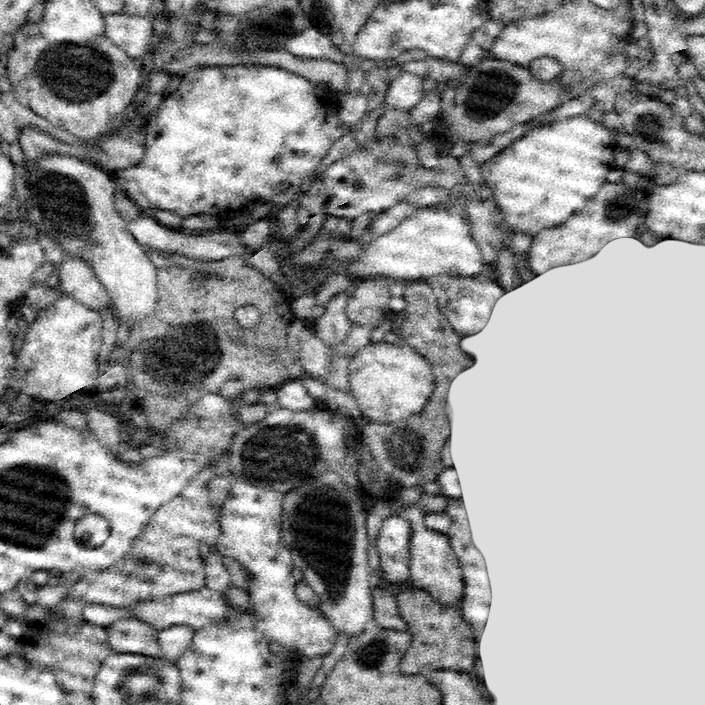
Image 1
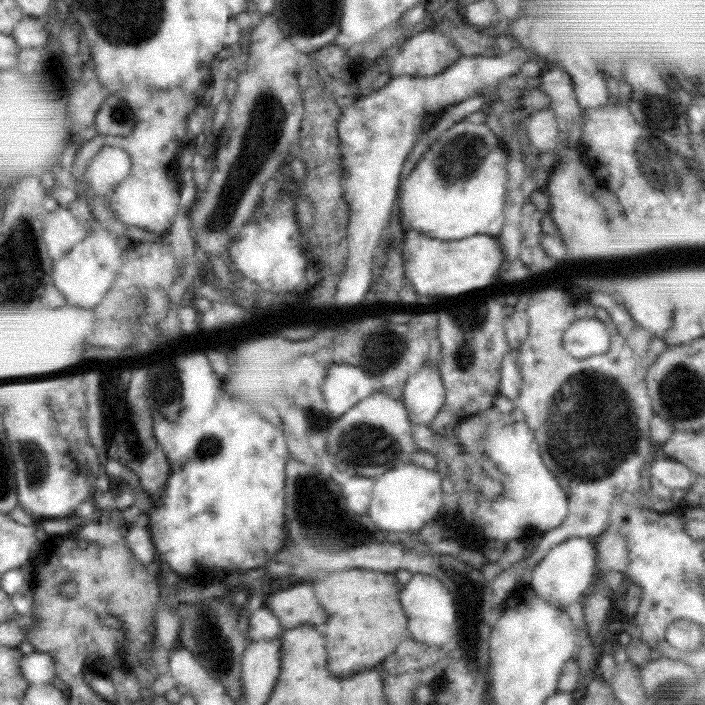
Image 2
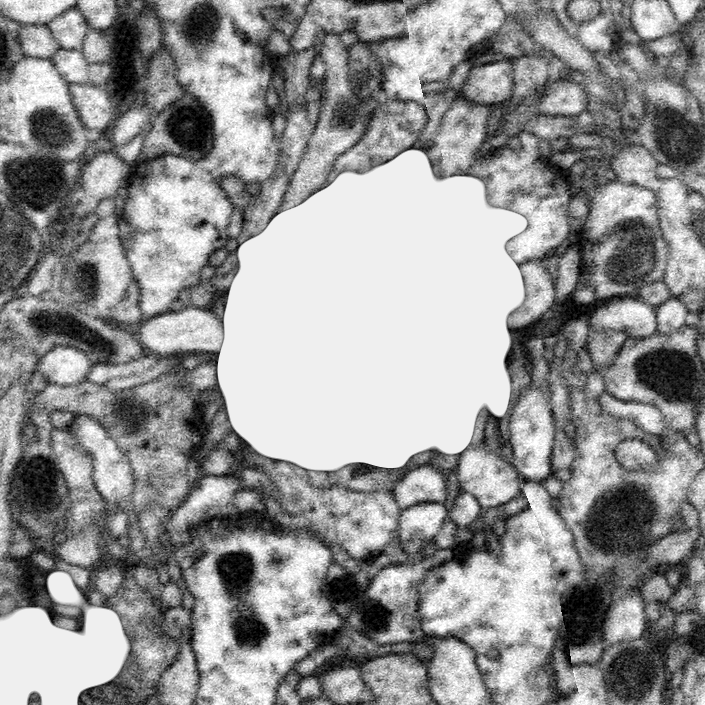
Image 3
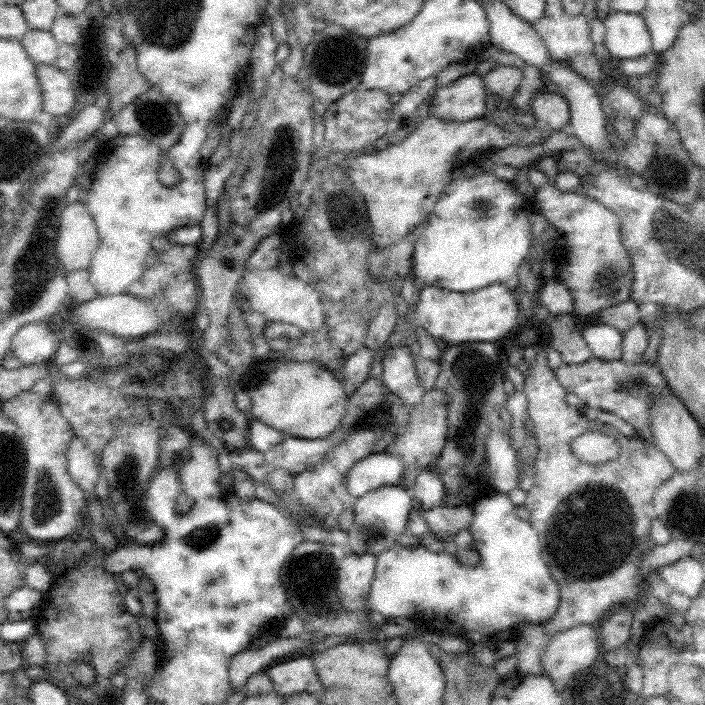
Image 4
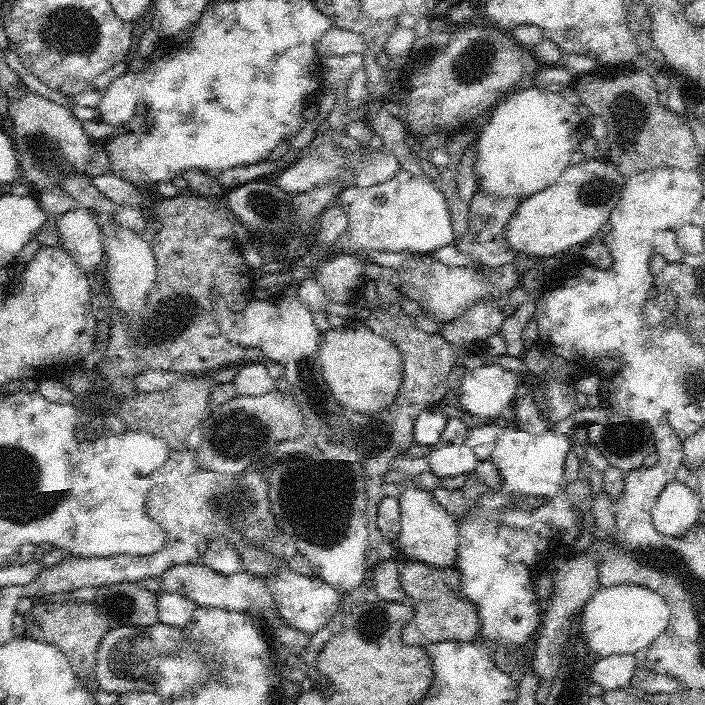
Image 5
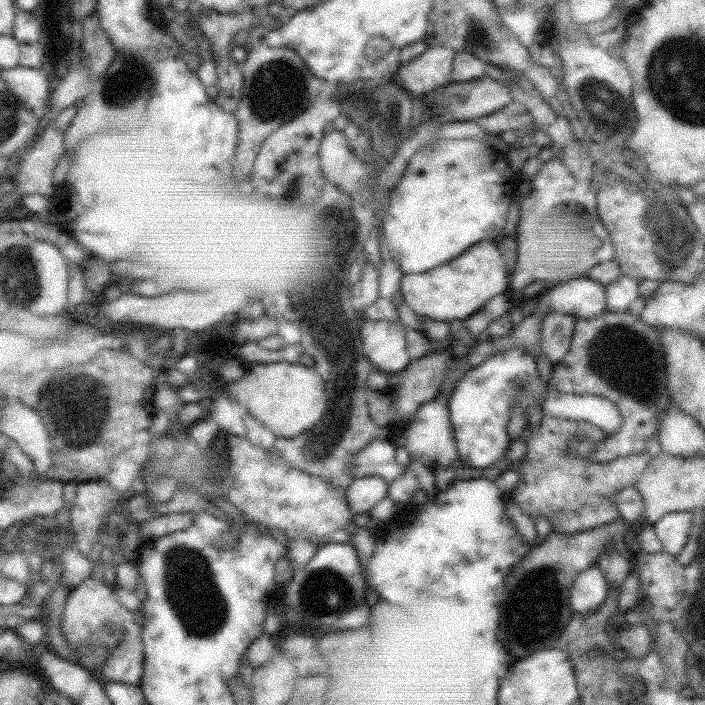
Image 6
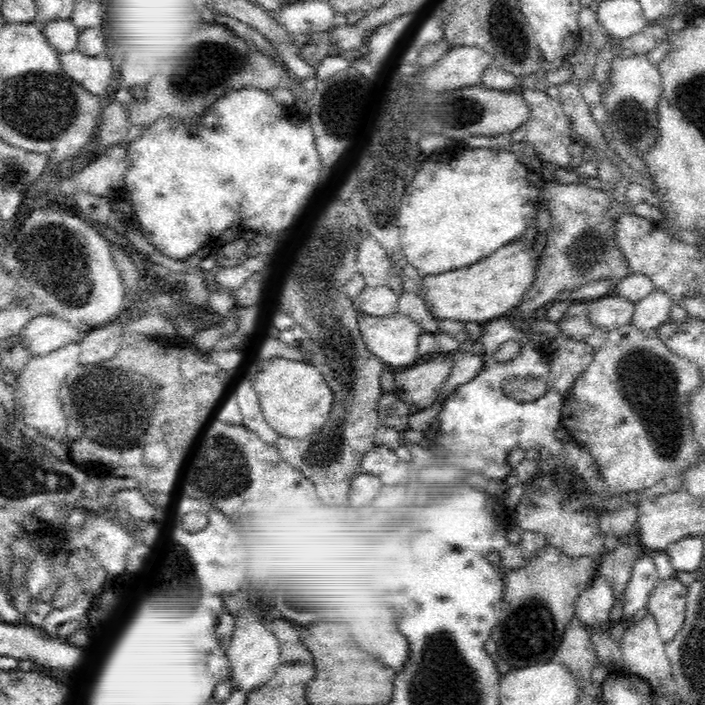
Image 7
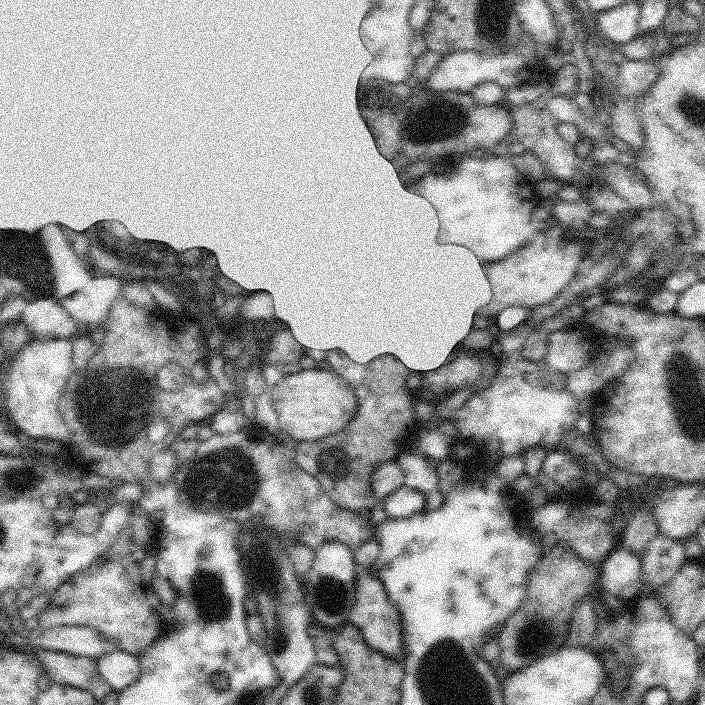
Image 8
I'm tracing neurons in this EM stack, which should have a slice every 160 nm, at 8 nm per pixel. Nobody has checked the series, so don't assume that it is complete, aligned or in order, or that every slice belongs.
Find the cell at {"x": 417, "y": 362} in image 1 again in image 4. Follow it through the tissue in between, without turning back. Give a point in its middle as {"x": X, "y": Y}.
{"x": 303, "y": 399}

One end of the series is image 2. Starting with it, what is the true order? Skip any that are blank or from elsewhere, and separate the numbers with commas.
2, 4, 3, 6, 7, 8, 1, 5

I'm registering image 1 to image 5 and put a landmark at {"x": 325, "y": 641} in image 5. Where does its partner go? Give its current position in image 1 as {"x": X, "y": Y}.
{"x": 329, "y": 664}

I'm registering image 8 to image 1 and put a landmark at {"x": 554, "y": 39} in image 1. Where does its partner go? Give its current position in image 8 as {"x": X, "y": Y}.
{"x": 488, "y": 63}

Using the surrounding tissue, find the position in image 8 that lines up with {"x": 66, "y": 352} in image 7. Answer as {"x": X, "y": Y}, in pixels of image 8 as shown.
{"x": 62, "y": 350}

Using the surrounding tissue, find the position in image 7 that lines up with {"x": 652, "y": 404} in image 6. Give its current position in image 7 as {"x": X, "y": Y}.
{"x": 663, "y": 431}

